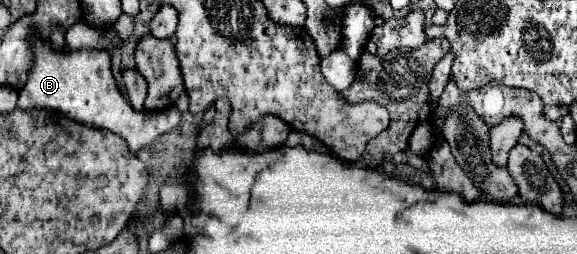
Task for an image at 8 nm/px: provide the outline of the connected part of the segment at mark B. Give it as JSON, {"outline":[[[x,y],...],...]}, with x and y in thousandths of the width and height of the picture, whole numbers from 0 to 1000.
{"outline":[[[87,157],[76,173],[62,173],[62,252],[55,252],[55,283],[49,283],[49,323],[31,370],[35,425],[90,425],[104,433],[118,465],[153,488],[159,504],[187,504],[211,535],[222,559],[222,583],[236,606],[246,575],[267,559],[277,528],[295,520],[312,488],[312,441],[298,425],[284,425],[274,441],[236,441],[222,394],[208,370],[205,331],[194,299],[191,213],[187,197],[118,197],[94,189]]]}

